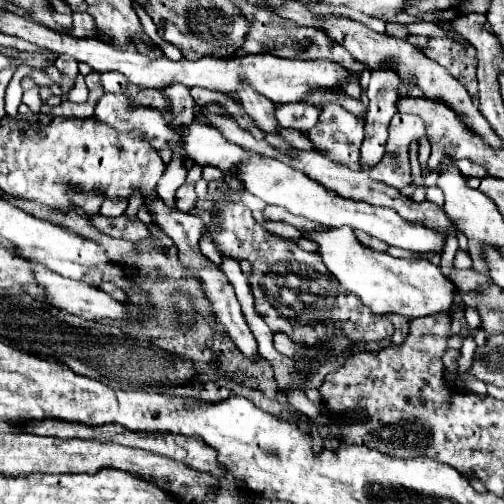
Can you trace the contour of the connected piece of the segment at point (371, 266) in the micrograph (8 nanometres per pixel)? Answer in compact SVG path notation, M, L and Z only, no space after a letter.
M334 228L328 232L316 232L316 234L304 234L304 238L314 240L318 244L318 254L322 256L326 268L338 278L338 282L352 294L358 294L358 298L376 314L386 314L386 312L394 312L400 314L408 320L420 318L420 316L428 316L434 312L444 312L446 316L452 318L454 314L454 284L450 280L444 278L444 274L440 272L438 266L430 264L428 260L406 260L406 258L392 258L386 252L376 252L372 248L366 248L358 242L358 238L354 236L352 228Z

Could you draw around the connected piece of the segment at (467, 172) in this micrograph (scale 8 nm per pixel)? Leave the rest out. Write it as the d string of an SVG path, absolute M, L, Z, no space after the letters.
M469 159L455 160L456 166L465 177L485 177L488 172L484 166L474 163Z

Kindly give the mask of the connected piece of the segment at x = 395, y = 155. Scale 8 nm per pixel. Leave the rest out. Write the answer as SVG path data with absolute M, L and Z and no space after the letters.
M396 112L390 122L390 138L386 142L386 154L368 172L372 180L388 184L398 190L408 186L412 176L408 162L408 146L414 138L422 136L426 136L426 128L419 116Z

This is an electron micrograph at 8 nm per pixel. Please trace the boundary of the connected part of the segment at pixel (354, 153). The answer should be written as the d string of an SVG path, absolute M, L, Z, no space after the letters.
M326 102L316 126L308 130L308 136L332 162L362 170L360 144L364 136L364 120L360 116L350 114L340 104Z

